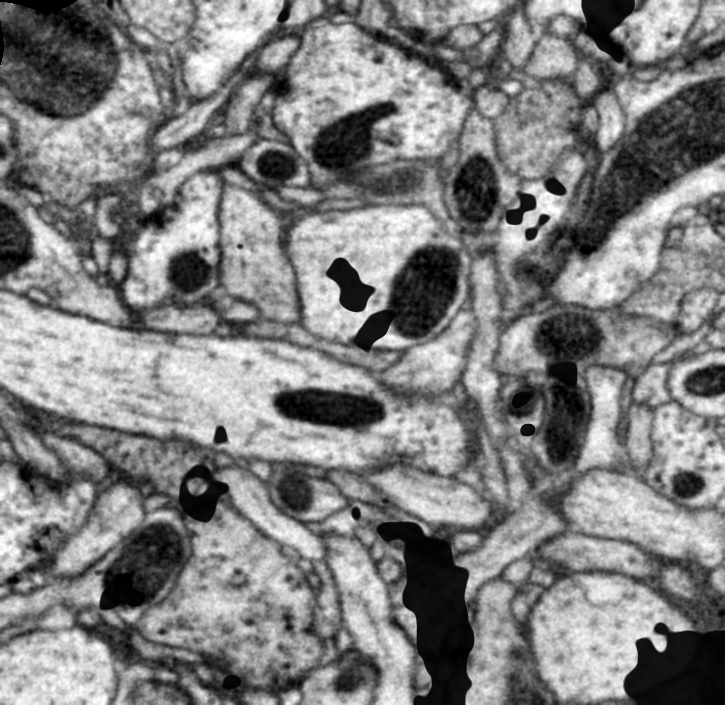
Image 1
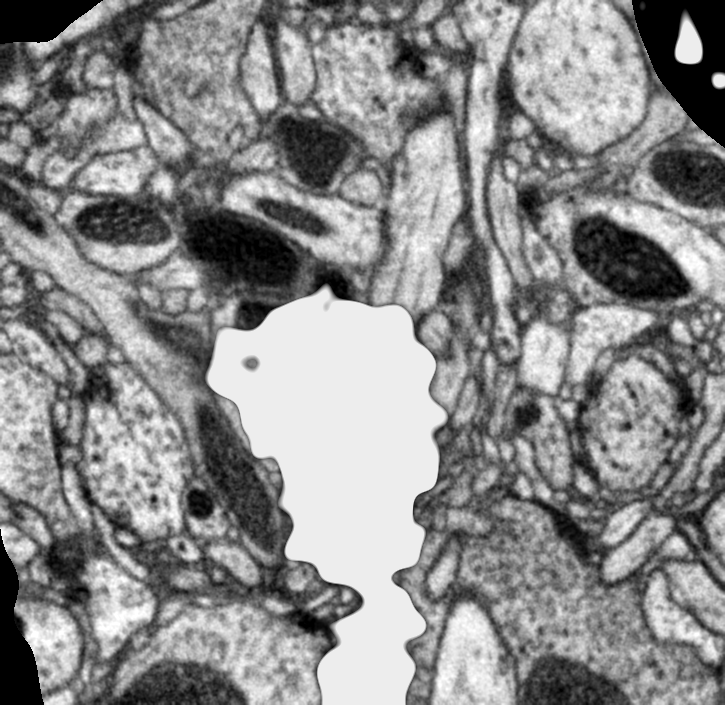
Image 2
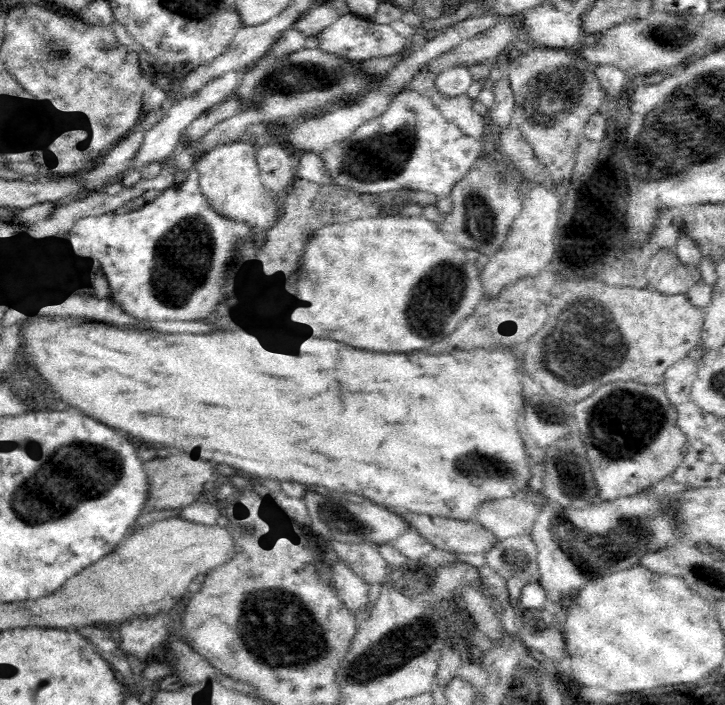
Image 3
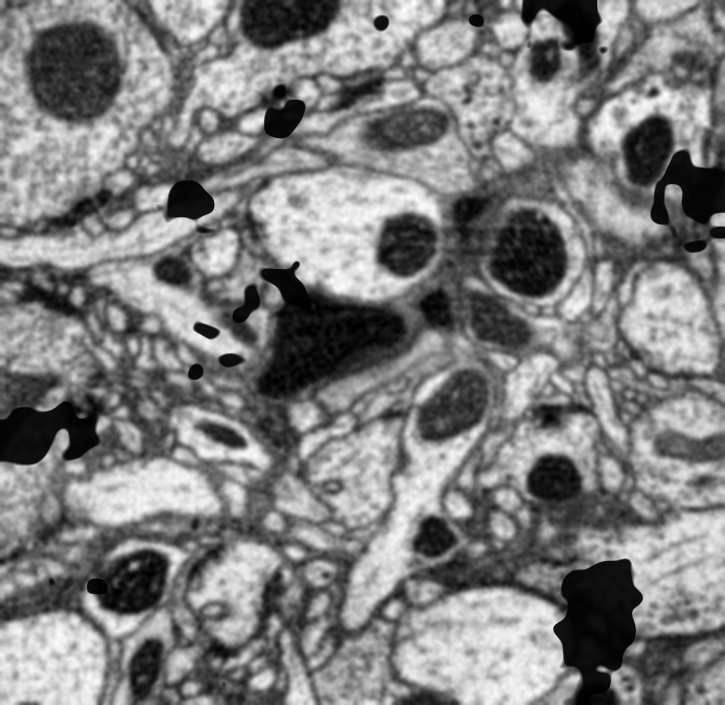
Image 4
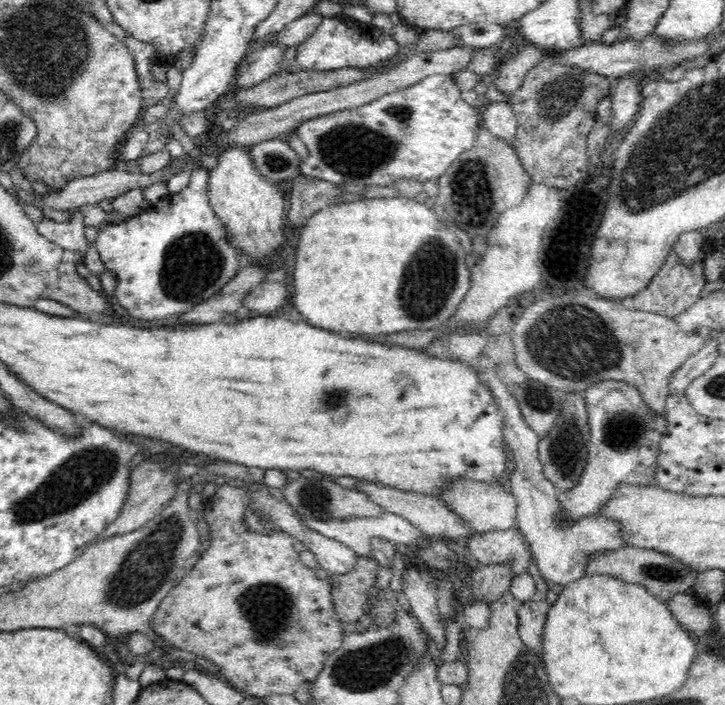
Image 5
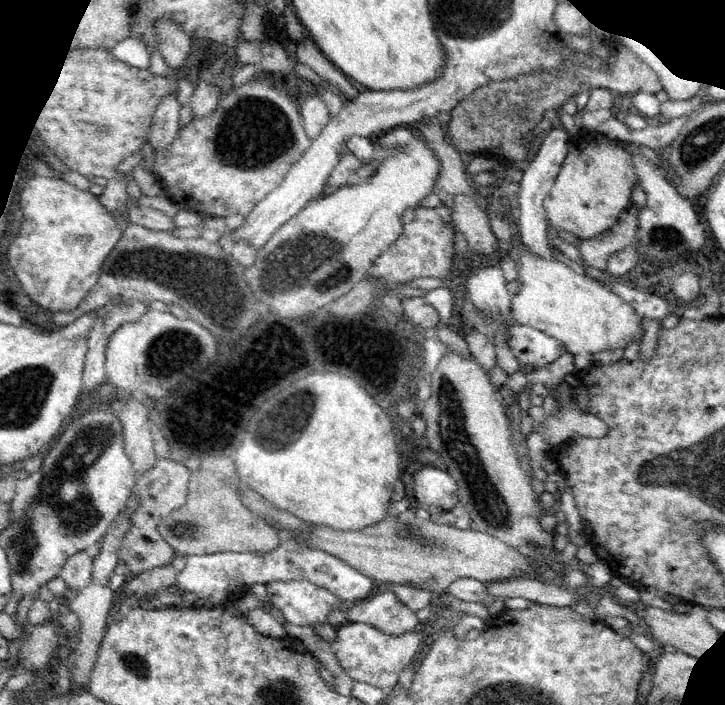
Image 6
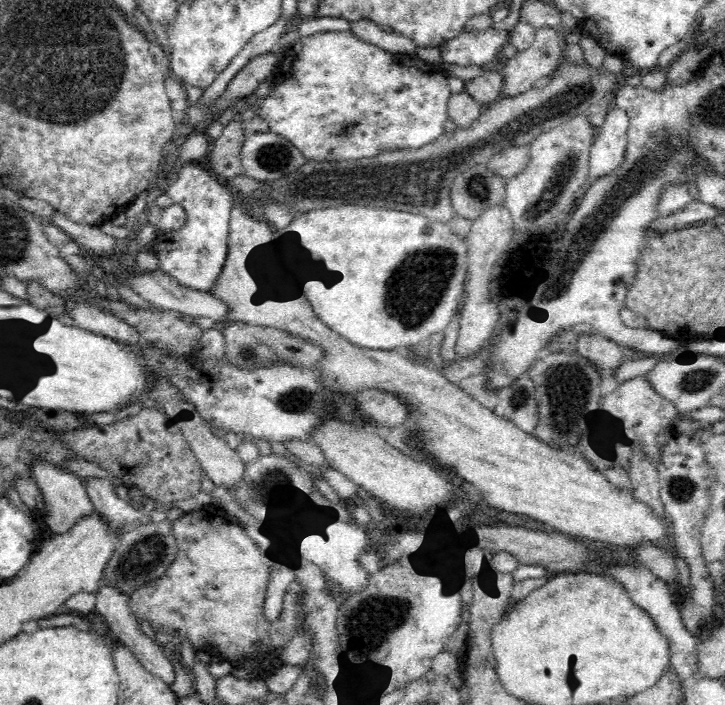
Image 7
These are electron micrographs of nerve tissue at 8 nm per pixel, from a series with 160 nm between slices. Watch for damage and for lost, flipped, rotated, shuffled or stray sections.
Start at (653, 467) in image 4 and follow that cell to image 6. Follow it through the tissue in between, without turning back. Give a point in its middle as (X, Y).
(91, 111)

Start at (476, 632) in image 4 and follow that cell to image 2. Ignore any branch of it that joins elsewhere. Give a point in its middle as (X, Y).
(576, 64)

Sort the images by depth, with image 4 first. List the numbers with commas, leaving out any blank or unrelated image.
4, 6, 2, 7, 1, 5, 3

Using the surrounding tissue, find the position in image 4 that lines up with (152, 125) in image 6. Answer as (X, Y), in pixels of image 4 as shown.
(651, 462)

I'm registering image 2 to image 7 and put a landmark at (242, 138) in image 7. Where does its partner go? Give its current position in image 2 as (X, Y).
(198, 535)

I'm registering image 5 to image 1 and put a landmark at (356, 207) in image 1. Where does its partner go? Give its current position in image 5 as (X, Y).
(356, 195)

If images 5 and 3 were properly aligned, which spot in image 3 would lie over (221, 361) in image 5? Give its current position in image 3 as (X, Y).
(216, 366)

